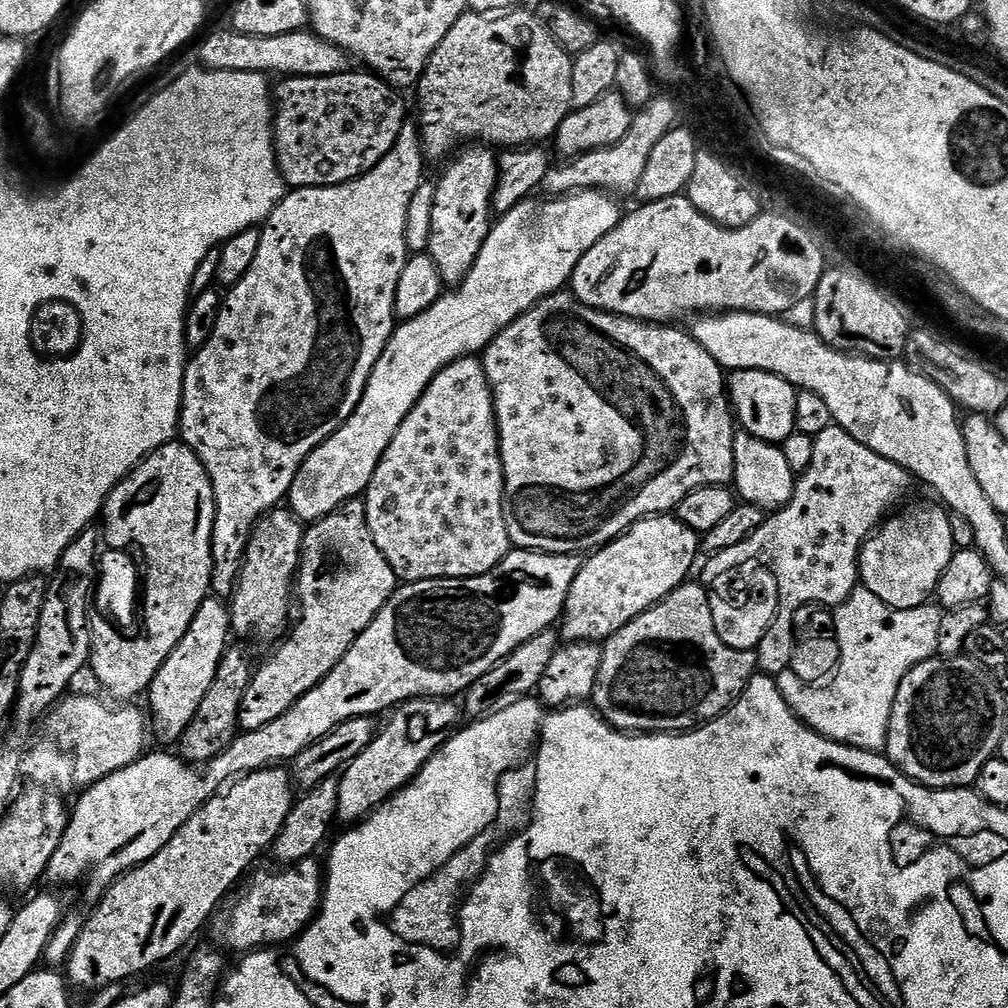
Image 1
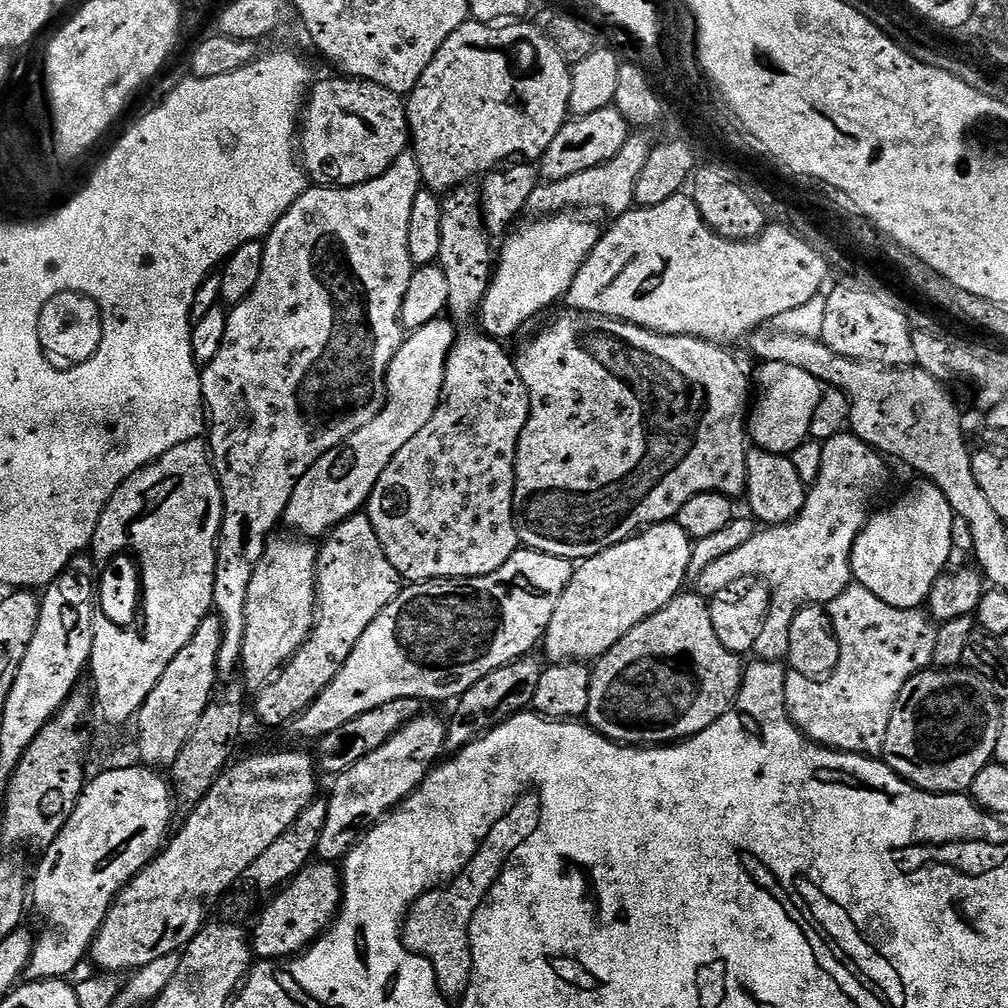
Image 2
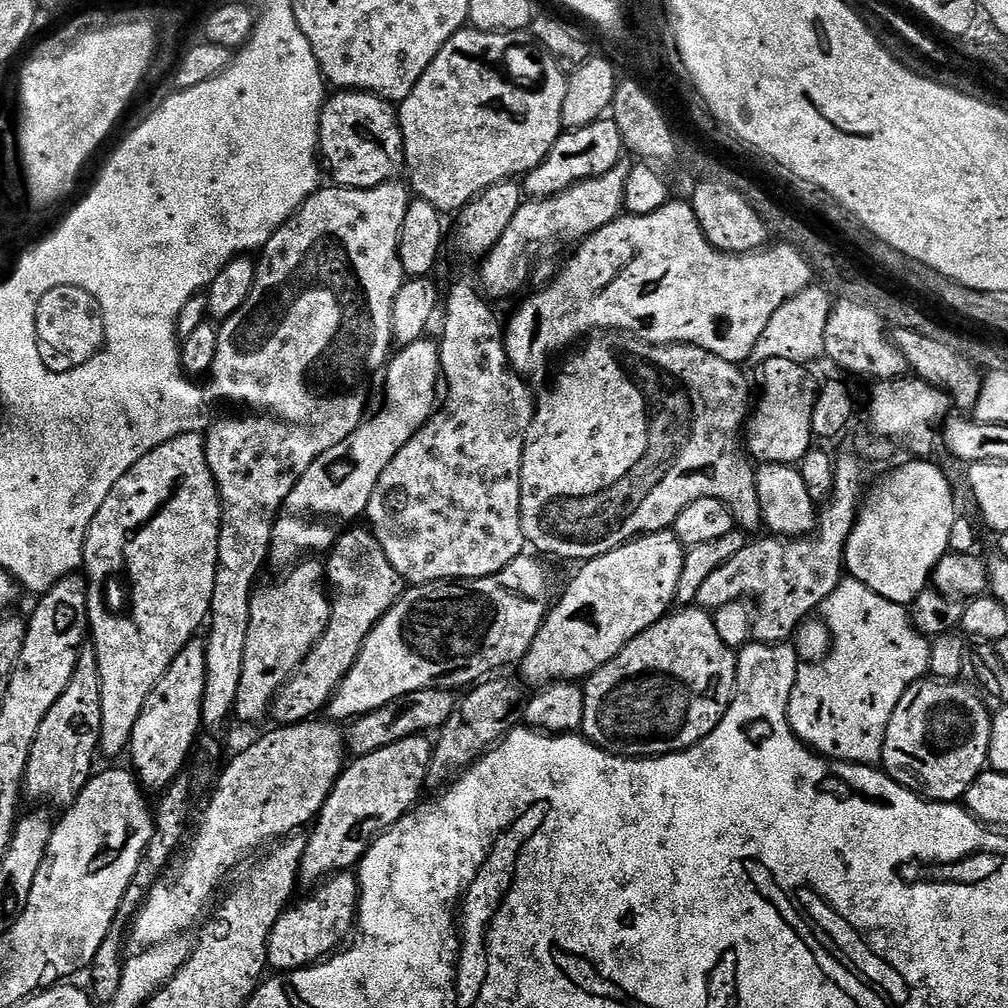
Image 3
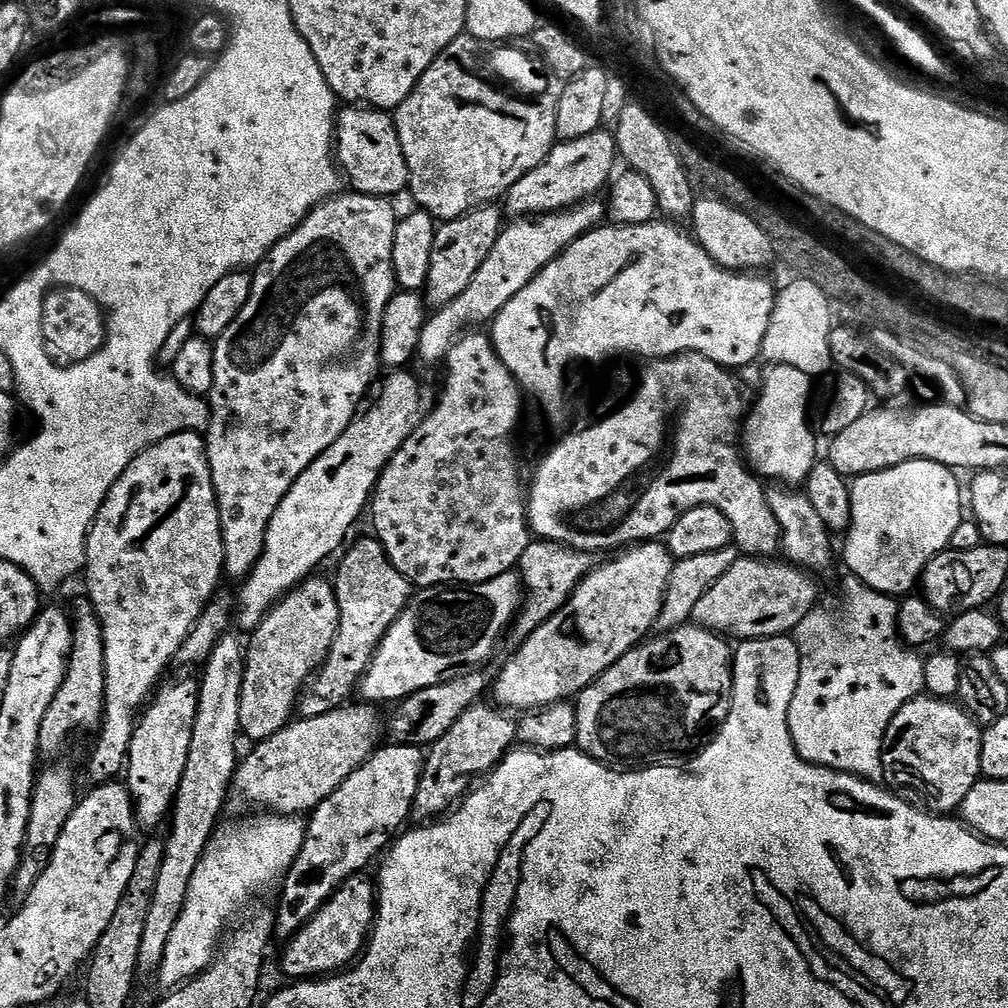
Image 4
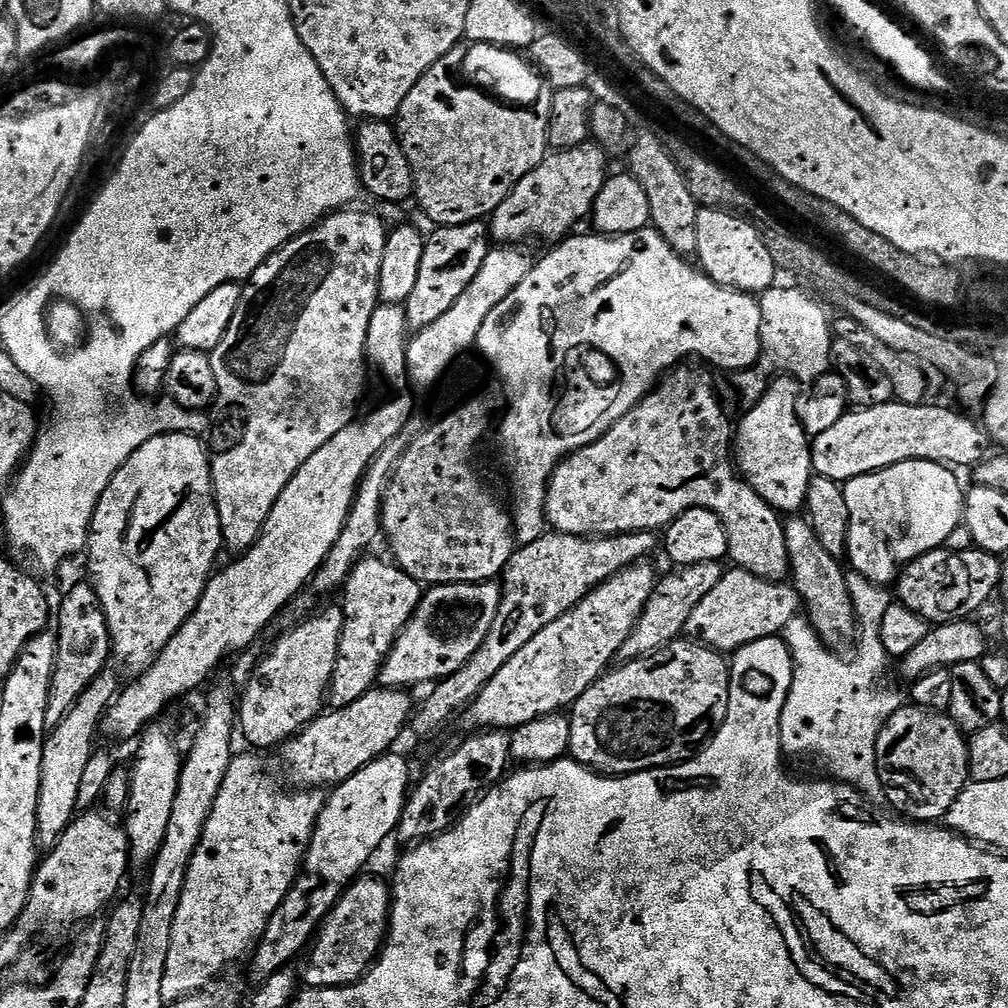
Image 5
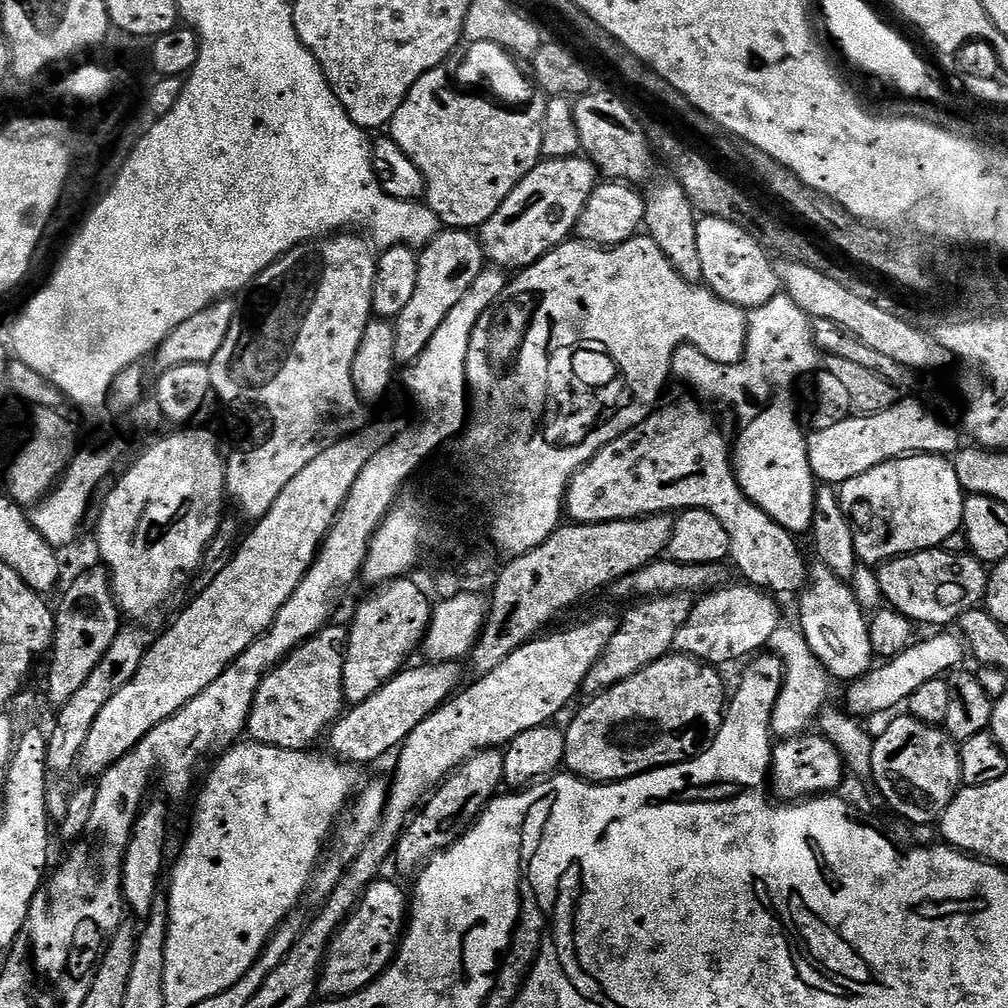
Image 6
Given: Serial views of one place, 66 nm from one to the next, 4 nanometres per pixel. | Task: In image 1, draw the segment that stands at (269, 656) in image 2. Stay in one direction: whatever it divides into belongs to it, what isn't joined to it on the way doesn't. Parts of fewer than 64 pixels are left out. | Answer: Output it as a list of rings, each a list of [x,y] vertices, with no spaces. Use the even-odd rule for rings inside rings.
[[[281,506],[279,508],[273,508],[272,511],[267,512],[266,515],[258,521],[256,529],[252,531],[252,541],[248,544],[248,553],[244,556],[244,565],[240,571],[240,581],[236,585],[235,592],[230,597],[230,611],[232,613],[232,622],[237,629],[249,628],[254,635],[260,640],[272,640],[276,642],[281,639],[289,631],[290,620],[288,624],[288,615],[292,612],[292,604],[294,608],[294,585],[296,583],[297,575],[300,571],[300,557],[304,555],[304,534],[306,528],[305,525],[292,513],[287,507]]]

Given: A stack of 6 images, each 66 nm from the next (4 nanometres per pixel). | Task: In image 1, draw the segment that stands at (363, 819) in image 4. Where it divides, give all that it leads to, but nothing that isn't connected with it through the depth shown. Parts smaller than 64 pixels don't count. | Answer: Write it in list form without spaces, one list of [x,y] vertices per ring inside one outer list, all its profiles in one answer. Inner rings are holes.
[[[421,696],[399,705],[387,717],[388,725],[379,729],[370,746],[343,769],[339,777],[341,793],[346,794],[347,799],[349,796],[352,800],[375,802],[383,802],[396,795],[420,773],[424,763],[448,741],[448,737],[461,727],[462,708],[456,703],[452,698]]]

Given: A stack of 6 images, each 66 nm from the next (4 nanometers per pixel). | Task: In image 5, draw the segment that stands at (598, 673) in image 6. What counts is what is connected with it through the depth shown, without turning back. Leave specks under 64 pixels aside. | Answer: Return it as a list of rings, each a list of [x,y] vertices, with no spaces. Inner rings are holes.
[[[719,560],[714,562],[698,562],[697,564],[685,564],[677,567],[676,572],[669,576],[661,575],[656,582],[656,588],[650,594],[650,598],[644,603],[640,617],[634,626],[632,633],[620,648],[619,659],[627,662],[637,660],[639,656],[649,656],[664,648],[671,640],[681,639],[686,622],[690,622],[690,614],[694,614],[698,602],[722,582],[726,568]]]

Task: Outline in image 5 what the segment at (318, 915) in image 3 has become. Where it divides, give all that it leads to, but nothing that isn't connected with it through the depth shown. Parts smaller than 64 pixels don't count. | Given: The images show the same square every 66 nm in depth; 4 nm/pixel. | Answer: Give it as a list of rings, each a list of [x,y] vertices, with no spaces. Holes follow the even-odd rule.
[[[361,874],[345,888],[340,901],[328,912],[328,916],[316,929],[316,935],[307,949],[308,961],[304,964],[302,984],[304,988],[345,988],[358,982],[368,973],[376,962],[384,941],[388,938],[392,918],[392,890],[389,881],[379,880],[376,876]]]

